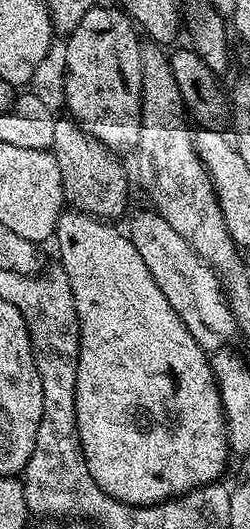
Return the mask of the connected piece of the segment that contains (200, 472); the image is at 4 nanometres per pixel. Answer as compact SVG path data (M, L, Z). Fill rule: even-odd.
M70 208L62 213L56 231L58 242L58 258L60 269L68 276L68 284L72 288L72 296L76 300L76 316L78 317L78 368L76 370L76 424L80 444L84 452L84 460L88 464L88 472L92 472L92 480L100 484L100 488L110 498L120 500L133 506L155 506L157 502L166 502L170 498L178 498L198 486L209 486L217 483L218 478L226 470L226 457L231 457L232 451L226 439L226 421L224 408L220 404L220 392L214 379L214 368L207 351L188 332L188 328L176 316L172 304L160 292L160 284L152 280L152 272L148 272L148 264L144 264L144 256L136 252L132 240L125 233L117 230L117 225L109 221L93 218L90 214L80 214Z

